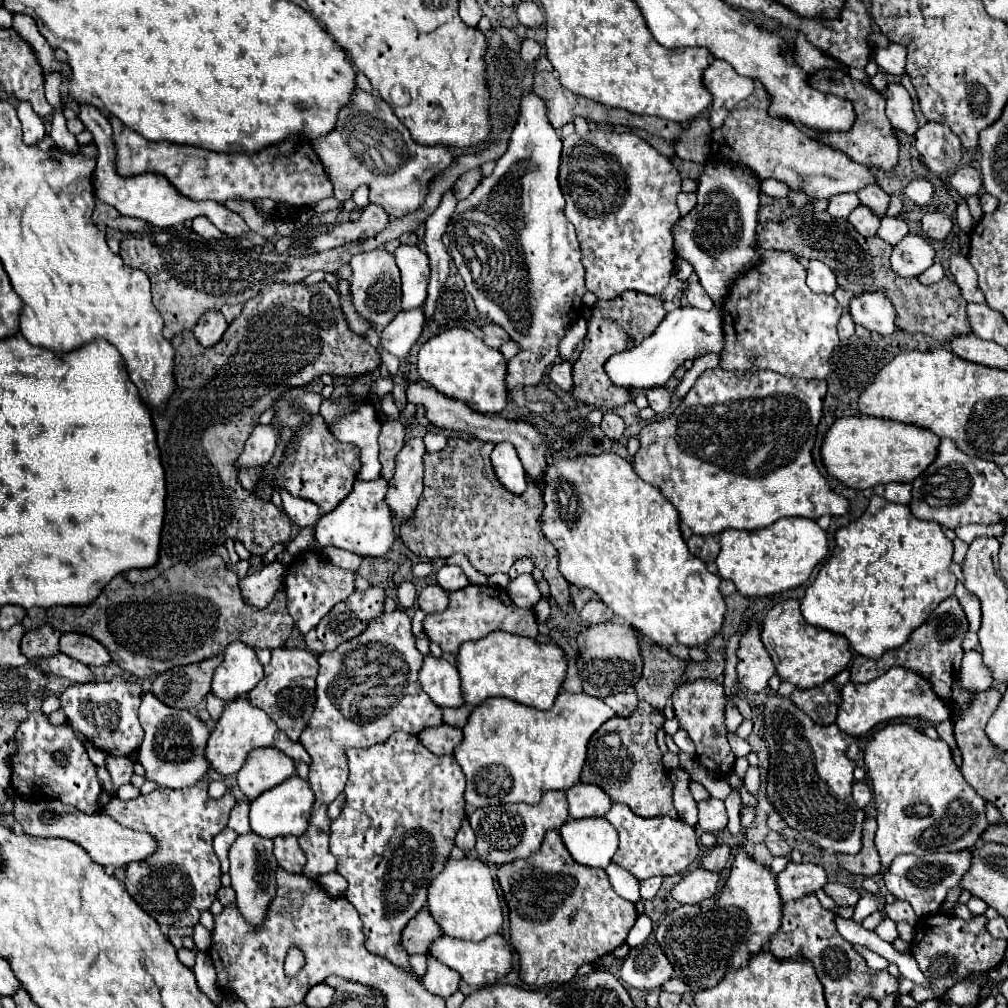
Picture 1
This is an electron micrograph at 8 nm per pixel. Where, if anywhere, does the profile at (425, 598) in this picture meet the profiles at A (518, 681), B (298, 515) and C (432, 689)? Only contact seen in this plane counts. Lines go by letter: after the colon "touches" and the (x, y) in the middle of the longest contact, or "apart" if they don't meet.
A: apart
B: apart
C: apart

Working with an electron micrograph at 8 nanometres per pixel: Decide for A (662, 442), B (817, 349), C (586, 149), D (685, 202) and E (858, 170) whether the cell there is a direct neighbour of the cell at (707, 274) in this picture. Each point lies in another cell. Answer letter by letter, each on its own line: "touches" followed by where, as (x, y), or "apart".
A: apart
B: touches (742, 274)
C: touches (672, 237)
D: touches (694, 206)
E: touches (738, 164)

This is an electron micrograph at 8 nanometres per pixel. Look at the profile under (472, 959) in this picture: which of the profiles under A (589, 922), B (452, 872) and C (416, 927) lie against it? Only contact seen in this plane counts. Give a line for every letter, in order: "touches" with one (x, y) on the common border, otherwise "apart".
A: touches (512, 948)
B: touches (469, 939)
C: touches (432, 942)

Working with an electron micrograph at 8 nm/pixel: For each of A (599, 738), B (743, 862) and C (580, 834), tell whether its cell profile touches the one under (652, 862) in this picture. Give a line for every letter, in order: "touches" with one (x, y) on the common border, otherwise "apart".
A: touches (641, 815)
B: apart
C: touches (617, 836)

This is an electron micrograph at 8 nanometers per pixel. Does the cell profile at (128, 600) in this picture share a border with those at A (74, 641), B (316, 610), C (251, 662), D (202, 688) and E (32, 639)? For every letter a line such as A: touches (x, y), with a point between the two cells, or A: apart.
A: touches (94, 639)
B: touches (287, 608)
C: touches (241, 642)
D: touches (202, 660)
E: touches (45, 625)

